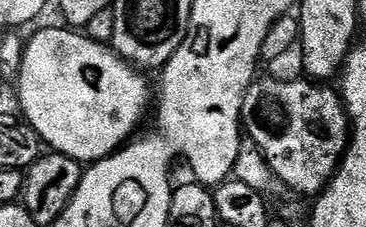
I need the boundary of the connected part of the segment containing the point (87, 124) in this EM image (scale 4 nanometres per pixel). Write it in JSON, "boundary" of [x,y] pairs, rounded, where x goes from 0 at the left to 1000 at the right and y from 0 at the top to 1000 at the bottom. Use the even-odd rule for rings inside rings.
{"boundary":[[[167,123],[115,128],[71,181],[44,361],[49,463],[60,476],[68,546],[93,568],[117,643],[213,714],[254,718],[331,656],[380,581],[377,546],[399,476],[415,463],[415,374],[388,344],[396,335],[369,291],[325,251],[298,194],[254,181],[232,141]]]}

